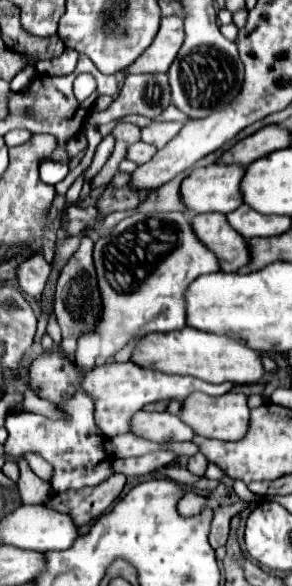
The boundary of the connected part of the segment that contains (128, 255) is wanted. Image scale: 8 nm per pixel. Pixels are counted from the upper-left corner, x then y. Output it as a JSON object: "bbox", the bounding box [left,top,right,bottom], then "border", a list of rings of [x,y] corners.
{"bbox":[75,212,221,374],"border":[[[135,212],[133,216],[121,220],[111,230],[109,238],[101,236],[95,242],[93,258],[103,298],[103,314],[101,314],[101,324],[93,332],[79,338],[75,362],[81,374],[87,374],[87,370],[93,370],[95,366],[103,366],[129,340],[141,340],[151,332],[171,332],[185,328],[187,326],[185,292],[189,284],[201,274],[211,274],[221,270],[219,258],[211,250],[207,250],[207,246],[203,246],[203,242],[195,236],[193,226],[183,212],[167,212],[167,214]]]}

